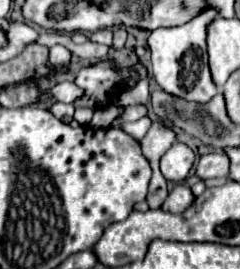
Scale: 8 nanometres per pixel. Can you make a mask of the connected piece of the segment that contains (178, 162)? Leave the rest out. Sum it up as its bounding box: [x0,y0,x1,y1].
[160,143,194,181]

